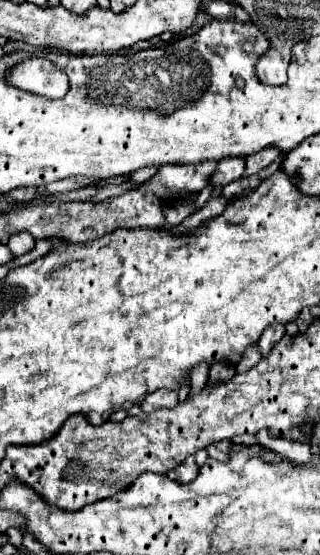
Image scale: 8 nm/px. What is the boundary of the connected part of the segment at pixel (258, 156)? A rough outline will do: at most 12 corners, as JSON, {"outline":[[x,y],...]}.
{"outline":[[264,148],[246,158],[242,176],[258,174],[272,164],[280,152]]}

